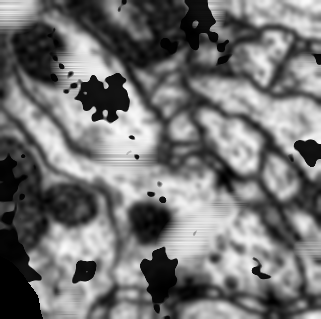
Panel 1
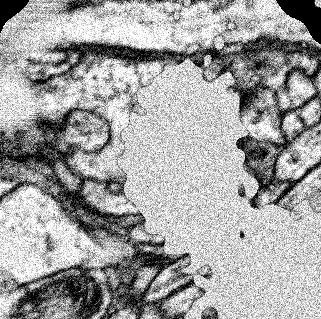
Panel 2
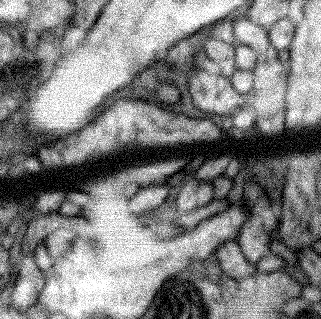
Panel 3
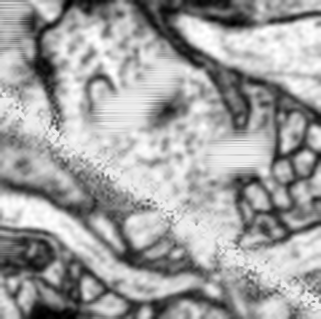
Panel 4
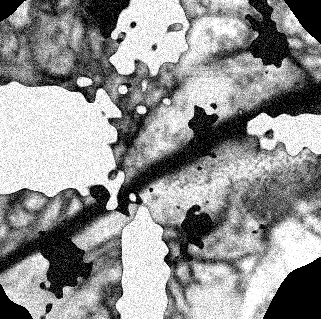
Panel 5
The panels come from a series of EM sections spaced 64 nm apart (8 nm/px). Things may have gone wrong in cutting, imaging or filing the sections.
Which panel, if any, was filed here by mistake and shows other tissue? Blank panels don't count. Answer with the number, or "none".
1

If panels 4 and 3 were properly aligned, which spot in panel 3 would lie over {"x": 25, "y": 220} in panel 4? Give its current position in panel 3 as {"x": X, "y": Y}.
{"x": 146, "y": 286}

